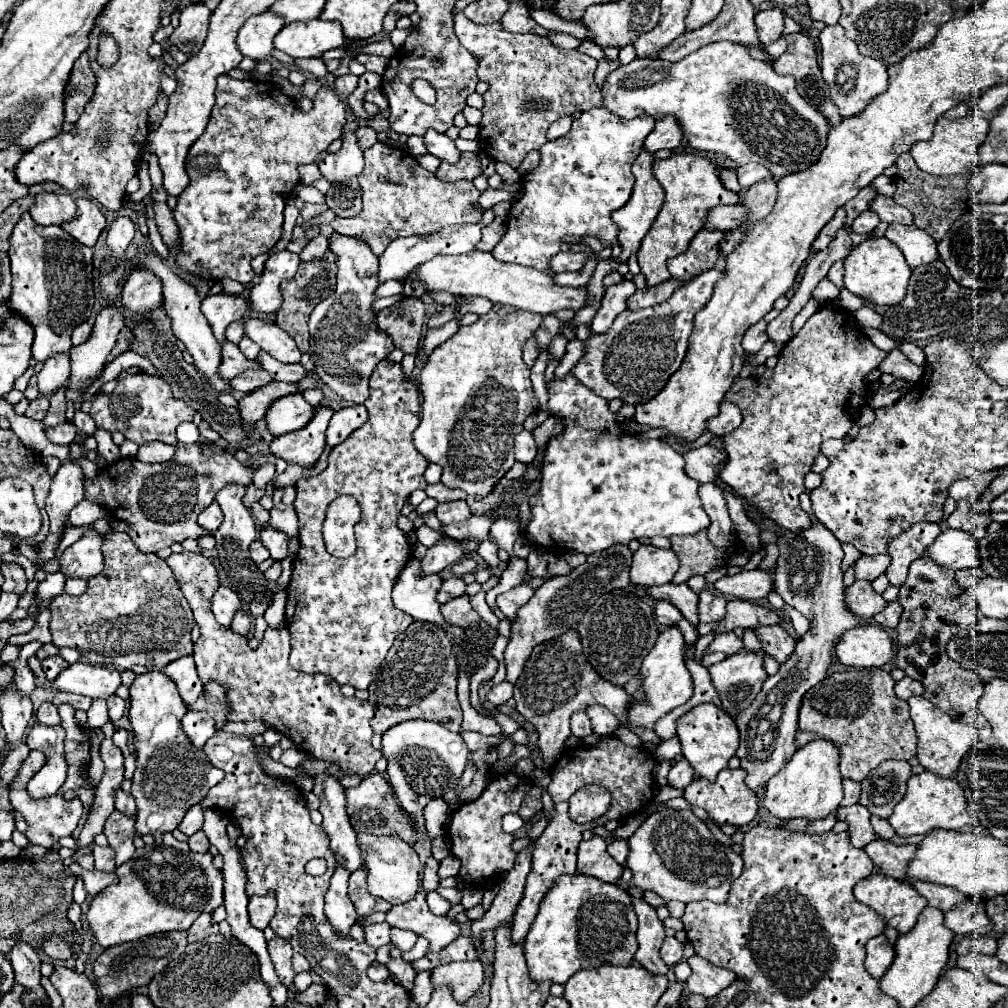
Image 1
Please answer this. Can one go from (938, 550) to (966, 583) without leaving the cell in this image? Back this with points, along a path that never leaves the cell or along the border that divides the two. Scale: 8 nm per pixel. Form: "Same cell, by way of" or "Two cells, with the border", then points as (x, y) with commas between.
Two cells, with the border (955, 571), (976, 568), (976, 566), (980, 565)

